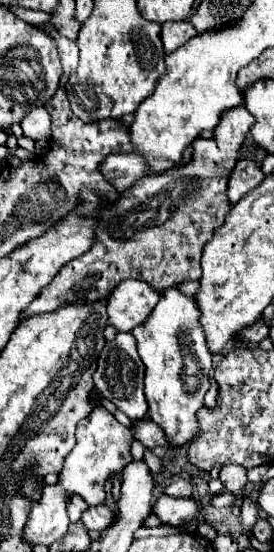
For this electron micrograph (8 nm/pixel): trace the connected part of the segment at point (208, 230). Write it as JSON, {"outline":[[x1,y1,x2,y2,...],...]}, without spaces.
{"outline":[[244,106,224,112,220,124,214,128,212,140,196,140,192,144,192,160,186,166,158,174,156,178,144,176,124,190,118,202,96,216,96,240,90,250,62,266,54,280,42,288,42,294,22,310,20,320,54,312,66,304,104,300,128,278,150,282,158,292,184,280,198,280,202,274,202,246,222,226,232,208,230,198,226,198,226,186,230,170,238,162,238,150,252,124,254,116]]}

